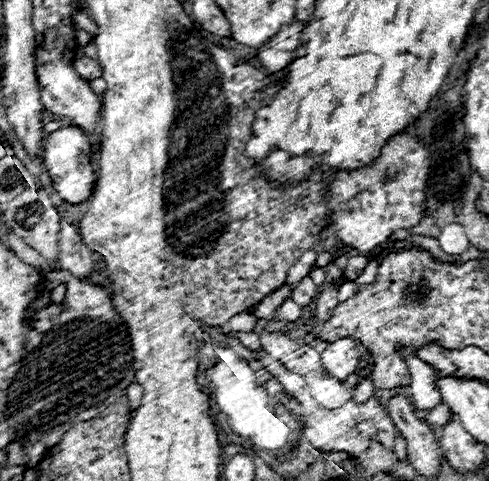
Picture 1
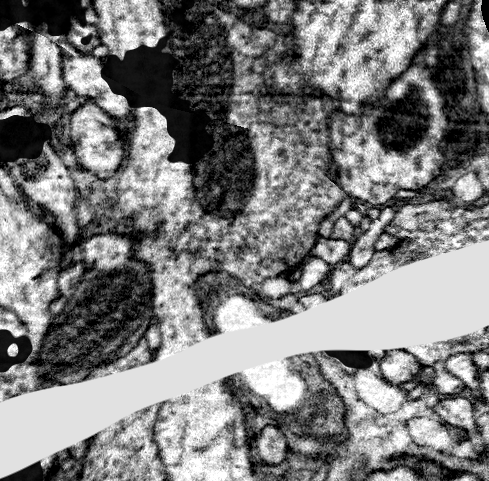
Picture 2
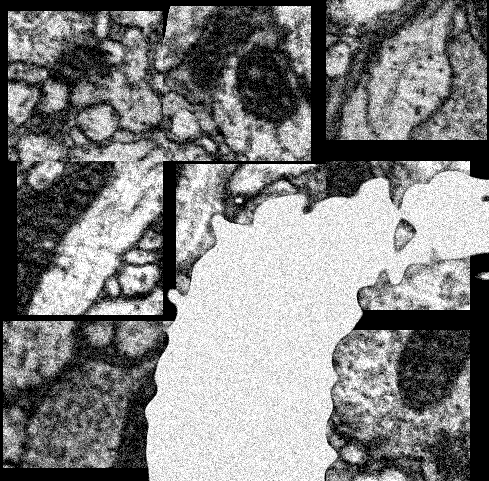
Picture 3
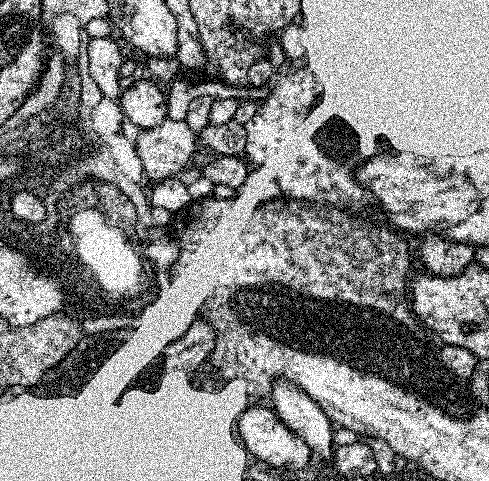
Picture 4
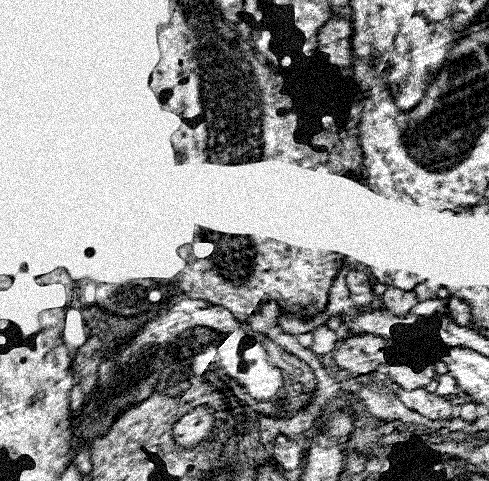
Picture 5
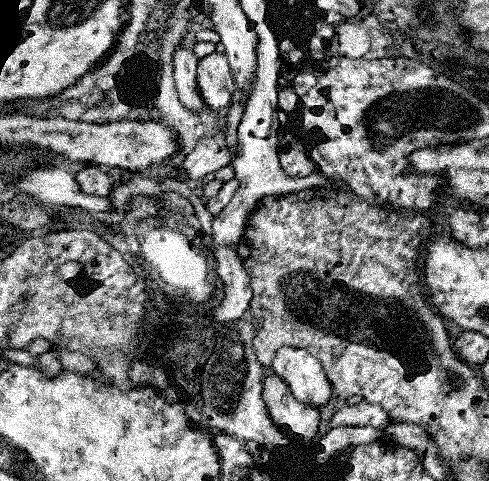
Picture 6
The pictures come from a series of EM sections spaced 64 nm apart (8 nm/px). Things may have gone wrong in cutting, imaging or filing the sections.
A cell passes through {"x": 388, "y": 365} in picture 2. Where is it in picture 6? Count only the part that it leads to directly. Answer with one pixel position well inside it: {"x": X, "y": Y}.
{"x": 214, "y": 79}

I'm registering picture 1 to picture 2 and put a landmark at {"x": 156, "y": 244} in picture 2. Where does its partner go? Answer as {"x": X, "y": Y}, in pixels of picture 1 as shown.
{"x": 146, "y": 301}

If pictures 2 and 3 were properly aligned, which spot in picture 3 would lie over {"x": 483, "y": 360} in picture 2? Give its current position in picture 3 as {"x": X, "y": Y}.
{"x": 27, "y": 84}

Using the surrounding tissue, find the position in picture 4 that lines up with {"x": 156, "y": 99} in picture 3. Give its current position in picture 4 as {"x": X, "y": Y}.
{"x": 176, "y": 165}

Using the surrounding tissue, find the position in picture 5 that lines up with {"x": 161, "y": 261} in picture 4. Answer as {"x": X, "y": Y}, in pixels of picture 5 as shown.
{"x": 259, "y": 323}

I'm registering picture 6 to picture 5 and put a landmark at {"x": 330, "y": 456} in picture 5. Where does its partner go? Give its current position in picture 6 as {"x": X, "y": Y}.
{"x": 100, "y": 139}

